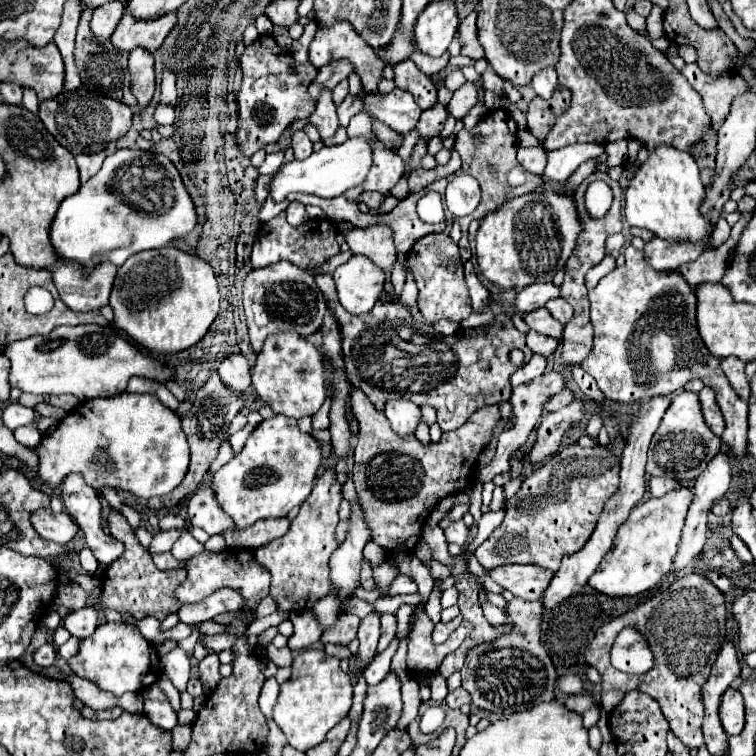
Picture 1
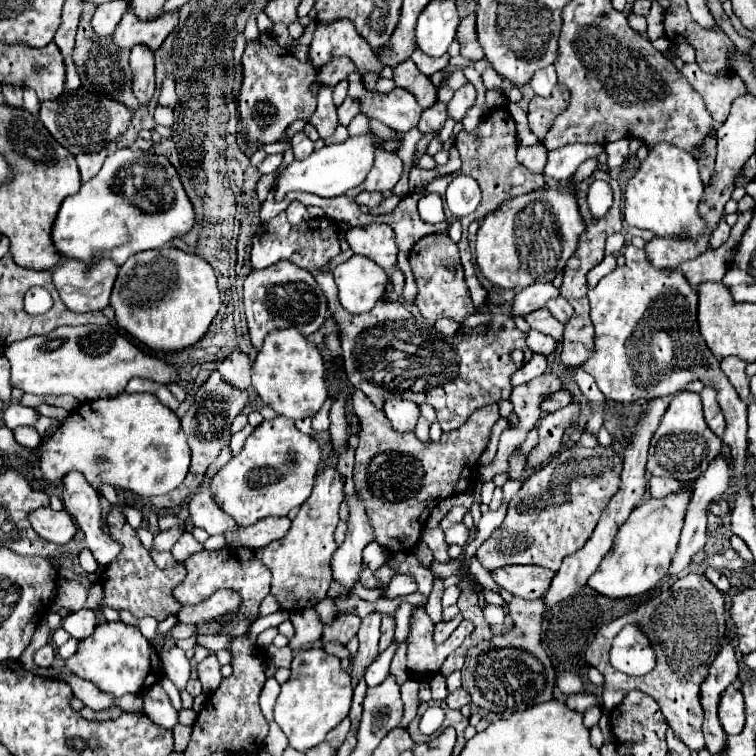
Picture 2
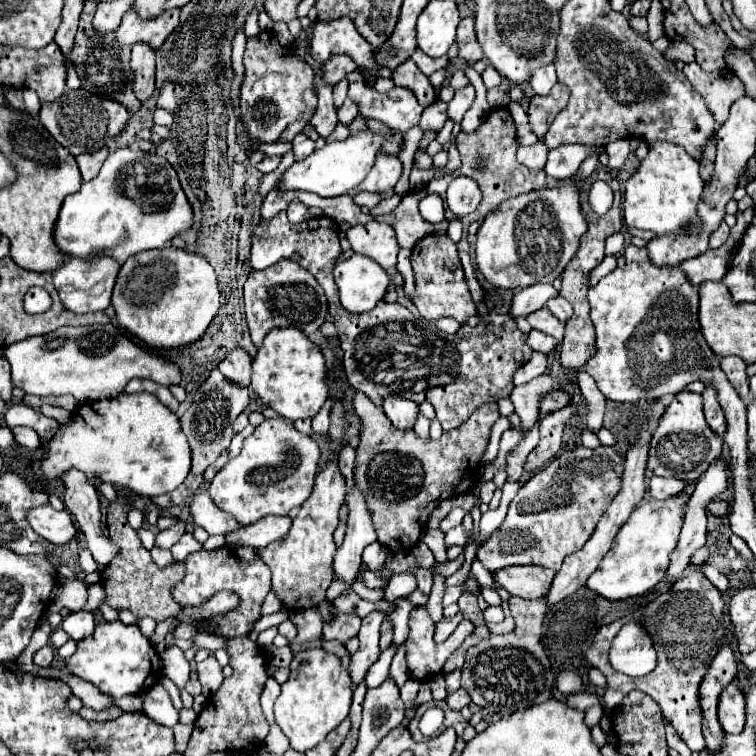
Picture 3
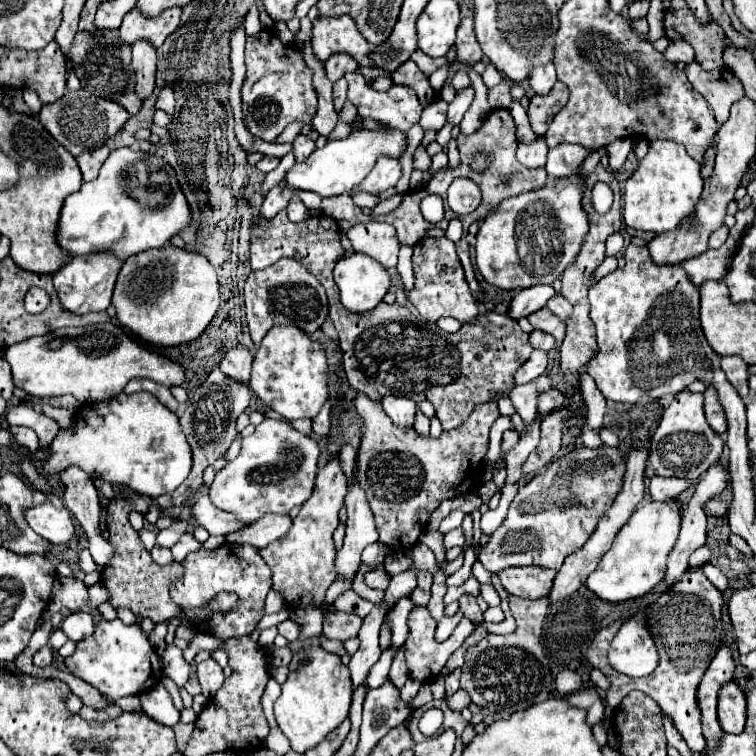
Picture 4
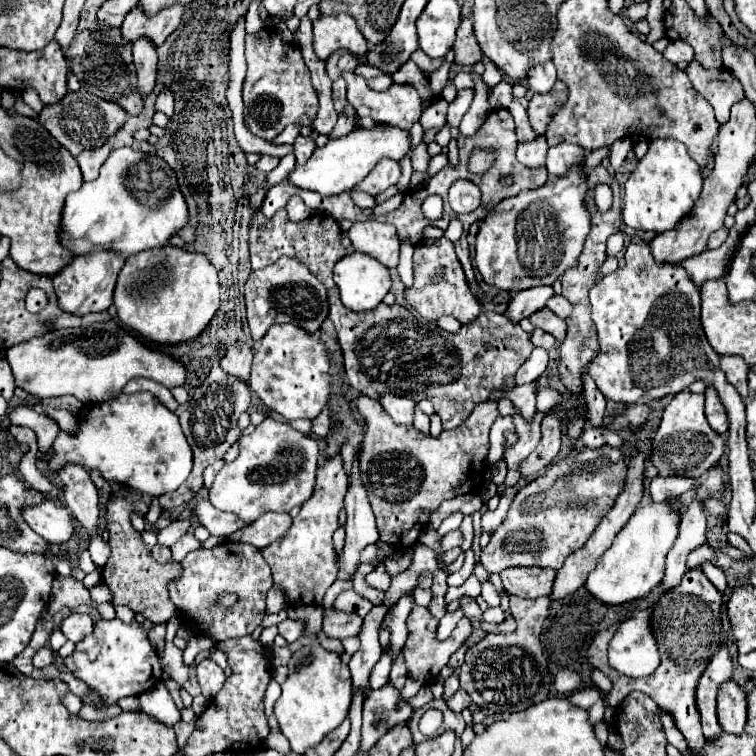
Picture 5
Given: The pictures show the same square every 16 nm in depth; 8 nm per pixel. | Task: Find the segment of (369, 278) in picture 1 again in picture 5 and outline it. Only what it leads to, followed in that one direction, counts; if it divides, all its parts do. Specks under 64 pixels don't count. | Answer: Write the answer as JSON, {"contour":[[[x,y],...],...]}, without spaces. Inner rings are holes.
{"contour":[[[352,252],[352,254],[342,256],[334,264],[334,282],[340,288],[342,304],[354,312],[366,312],[366,310],[376,308],[392,288],[390,270],[384,264],[380,264],[376,258],[364,252]]]}

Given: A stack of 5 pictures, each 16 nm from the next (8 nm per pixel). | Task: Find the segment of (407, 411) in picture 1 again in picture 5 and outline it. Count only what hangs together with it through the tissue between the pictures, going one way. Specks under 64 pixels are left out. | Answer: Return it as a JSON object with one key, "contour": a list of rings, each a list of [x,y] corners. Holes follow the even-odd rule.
{"contour":[[[382,394],[380,404],[396,420],[396,424],[412,426],[412,414],[414,414],[414,406],[416,406],[414,400],[400,398],[400,396],[394,396],[394,394]]]}

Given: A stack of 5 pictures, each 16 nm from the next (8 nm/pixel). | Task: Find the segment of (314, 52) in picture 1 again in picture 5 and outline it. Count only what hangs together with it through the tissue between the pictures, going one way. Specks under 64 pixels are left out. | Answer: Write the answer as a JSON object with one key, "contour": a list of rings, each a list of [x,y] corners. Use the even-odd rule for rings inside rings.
{"contour":[[[350,14],[338,16],[318,16],[314,20],[314,50],[322,60],[336,48],[348,48],[364,64],[364,52],[368,52],[368,42],[360,34],[356,20]]]}

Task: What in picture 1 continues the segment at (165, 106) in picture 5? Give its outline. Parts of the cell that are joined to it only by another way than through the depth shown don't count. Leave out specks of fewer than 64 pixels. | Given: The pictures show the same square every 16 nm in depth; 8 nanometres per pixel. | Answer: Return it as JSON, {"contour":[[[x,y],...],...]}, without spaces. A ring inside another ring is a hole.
{"contour":[[[164,74],[162,86],[160,86],[160,104],[176,104],[176,78],[174,74]]]}

